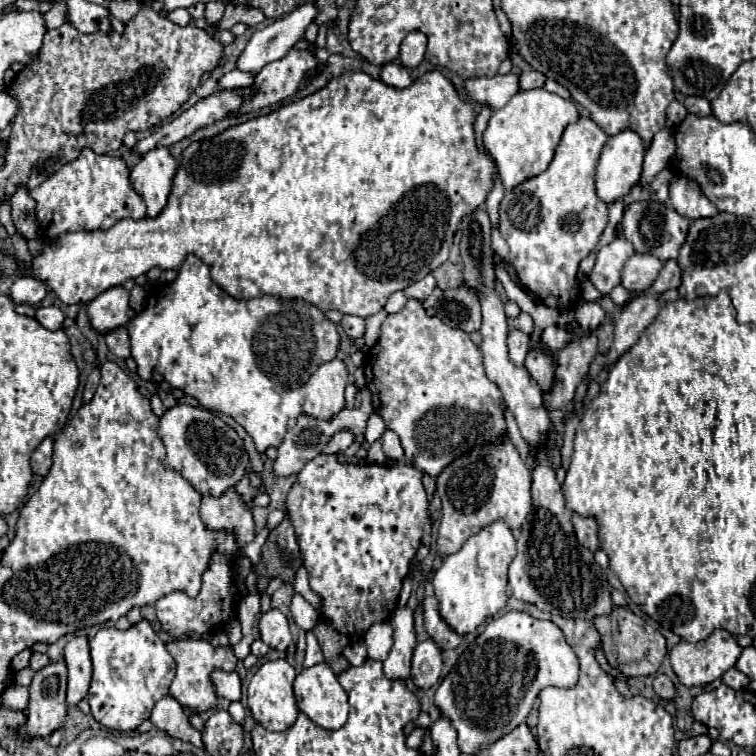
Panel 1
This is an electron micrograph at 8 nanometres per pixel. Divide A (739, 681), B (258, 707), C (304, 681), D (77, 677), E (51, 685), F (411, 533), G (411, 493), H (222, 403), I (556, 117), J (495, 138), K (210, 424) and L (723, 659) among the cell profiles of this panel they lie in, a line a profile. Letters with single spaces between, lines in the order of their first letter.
A
B
C
D
E
F G
H
I J
K
L

